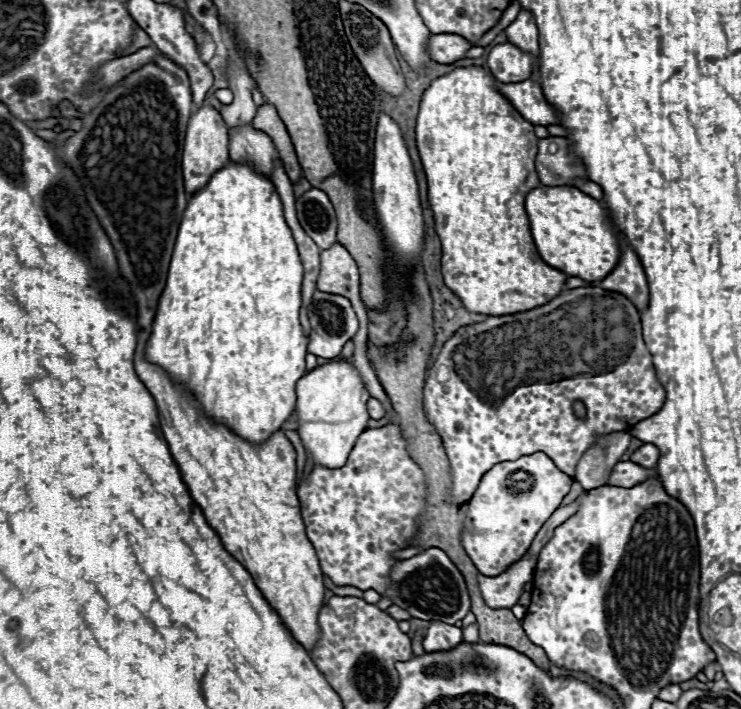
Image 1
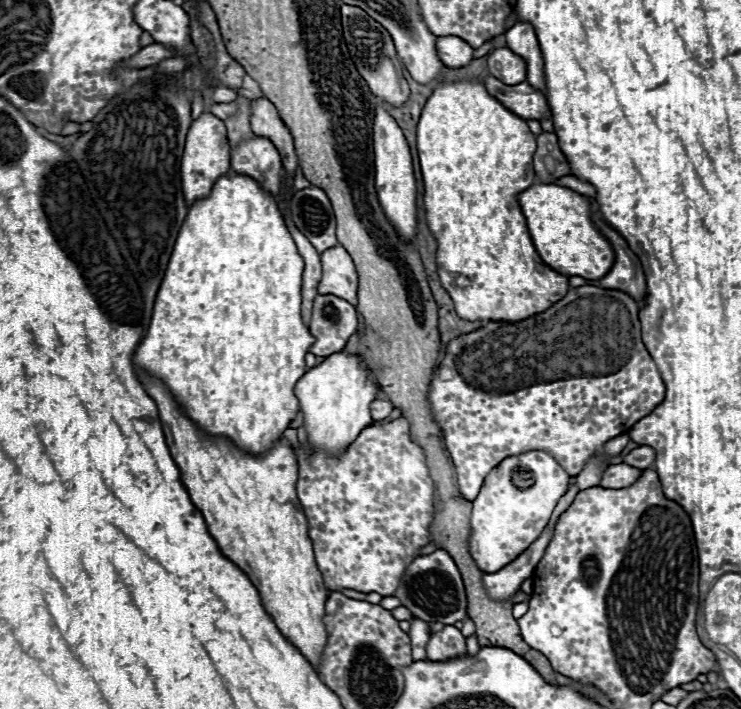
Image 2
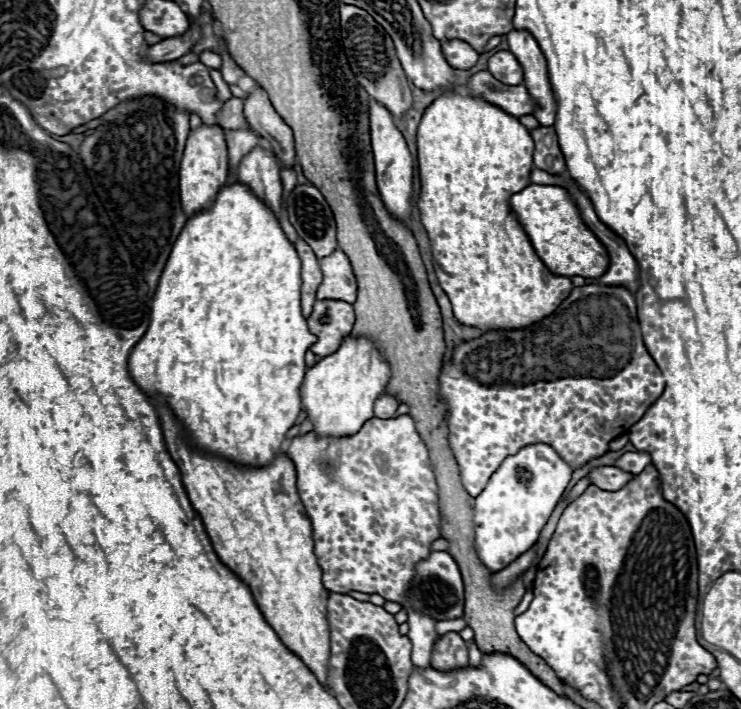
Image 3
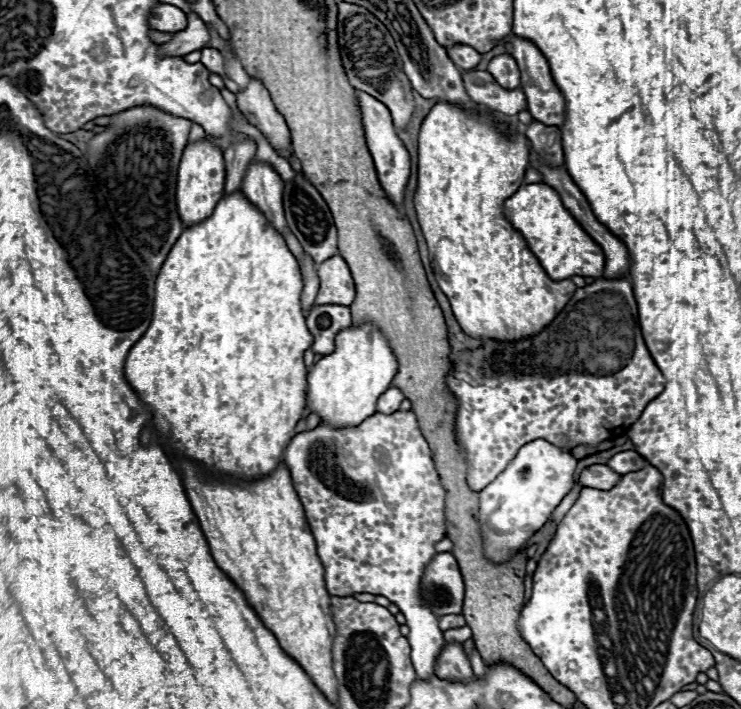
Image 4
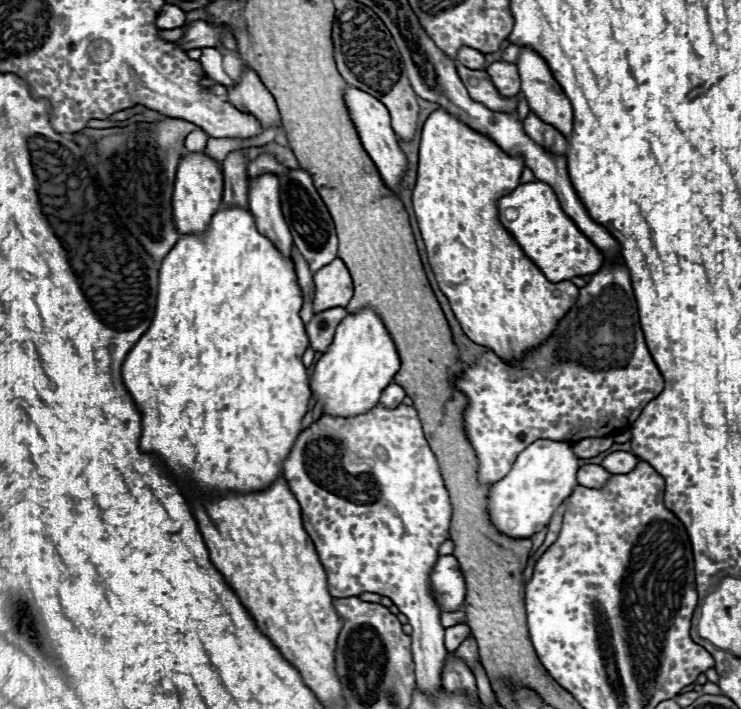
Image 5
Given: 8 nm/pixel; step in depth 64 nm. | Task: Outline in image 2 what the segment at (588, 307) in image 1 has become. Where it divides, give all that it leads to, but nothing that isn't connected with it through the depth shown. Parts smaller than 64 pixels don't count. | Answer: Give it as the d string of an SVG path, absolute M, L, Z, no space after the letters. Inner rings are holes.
M586 284L580 288L570 288L562 300L554 302L548 310L544 310L540 314L534 314L534 316L524 318L520 322L494 322L494 320L490 320L484 326L480 326L468 334L460 334L458 338L450 340L446 346L442 362L434 370L430 390L428 390L428 400L430 400L432 416L444 434L446 450L450 452L452 462L456 466L460 494L466 500L474 500L478 496L478 490L480 490L486 474L494 466L498 466L498 462L502 462L508 456L518 456L518 454L524 454L530 450L546 450L548 454L554 456L554 460L570 476L576 476L590 456L594 456L596 452L602 452L602 446L606 440L620 436L620 434L626 434L638 420L648 416L664 400L664 392L666 390L664 390L664 382L660 378L660 372L658 372L654 360L650 358L650 354L644 348L642 338L640 338L640 320L638 320L636 302L620 290L602 290L598 286Z

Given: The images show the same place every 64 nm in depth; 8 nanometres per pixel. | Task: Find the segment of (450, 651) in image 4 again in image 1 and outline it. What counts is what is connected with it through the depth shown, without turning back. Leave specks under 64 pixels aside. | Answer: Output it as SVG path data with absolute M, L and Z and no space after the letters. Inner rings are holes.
M430 622L422 640L426 652L448 650L448 648L458 646L460 642L462 642L462 630L444 622Z

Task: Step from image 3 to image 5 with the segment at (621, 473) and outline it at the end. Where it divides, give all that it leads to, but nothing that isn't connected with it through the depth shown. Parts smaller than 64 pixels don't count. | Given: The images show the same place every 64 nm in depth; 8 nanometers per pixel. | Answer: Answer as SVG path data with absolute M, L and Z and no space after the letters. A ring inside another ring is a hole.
M586 464L578 470L578 484L586 488L602 488L610 480L610 472L598 464Z

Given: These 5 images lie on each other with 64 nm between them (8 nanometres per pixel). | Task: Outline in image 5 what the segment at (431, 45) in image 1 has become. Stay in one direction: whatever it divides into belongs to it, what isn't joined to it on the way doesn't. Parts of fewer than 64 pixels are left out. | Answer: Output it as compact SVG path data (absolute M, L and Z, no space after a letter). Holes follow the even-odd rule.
M460 48L456 54L456 60L470 70L480 70L484 64L484 54L474 48Z

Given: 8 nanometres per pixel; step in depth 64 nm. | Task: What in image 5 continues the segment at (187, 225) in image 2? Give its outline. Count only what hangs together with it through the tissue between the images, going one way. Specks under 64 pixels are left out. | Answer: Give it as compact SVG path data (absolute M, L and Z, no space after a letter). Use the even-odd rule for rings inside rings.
M222 206L212 216L206 232L182 234L176 246L166 254L160 266L158 298L156 298L156 310L154 310L152 324L142 334L142 338L134 344L134 348L128 352L122 364L124 384L142 412L140 448L144 452L156 454L178 482L194 488L196 492L224 494L224 492L254 492L254 490L268 488L282 472L282 462L286 460L290 446L300 434L300 422L308 410L308 400L310 400L308 374L302 364L302 354L306 352L310 342L304 330L304 322L300 318L300 308L302 308L302 290L298 286L294 262L286 258L268 236L256 230L256 220L250 210L240 208L240 206Z

